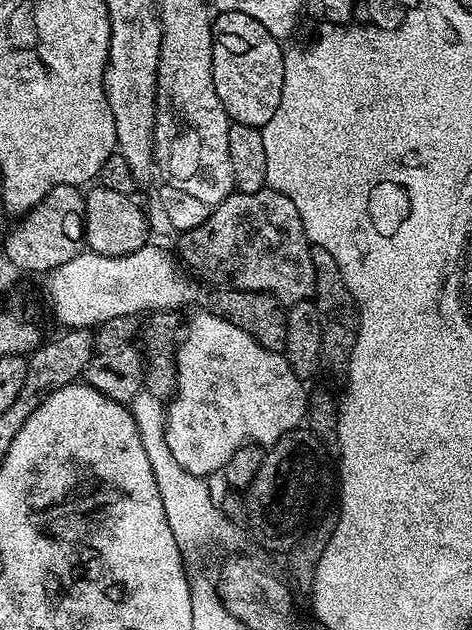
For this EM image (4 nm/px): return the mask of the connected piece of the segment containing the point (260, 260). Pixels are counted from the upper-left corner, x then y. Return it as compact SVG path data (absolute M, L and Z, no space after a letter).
M269 186L260 191L233 192L228 198L215 205L208 219L200 226L181 233L178 242L179 259L199 270L209 283L253 292L269 293L284 306L298 304L313 297L315 290L315 266L312 264L310 242L300 221L295 203L287 195L280 194Z

